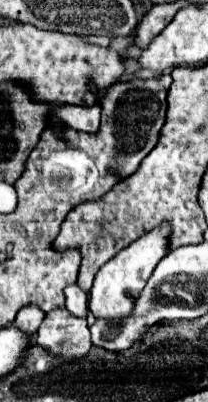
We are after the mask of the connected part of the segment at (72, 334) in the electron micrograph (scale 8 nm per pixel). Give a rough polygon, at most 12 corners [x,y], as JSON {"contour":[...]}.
{"contour":[[57,307],[37,343],[51,355],[83,357],[91,349],[85,317]]}

